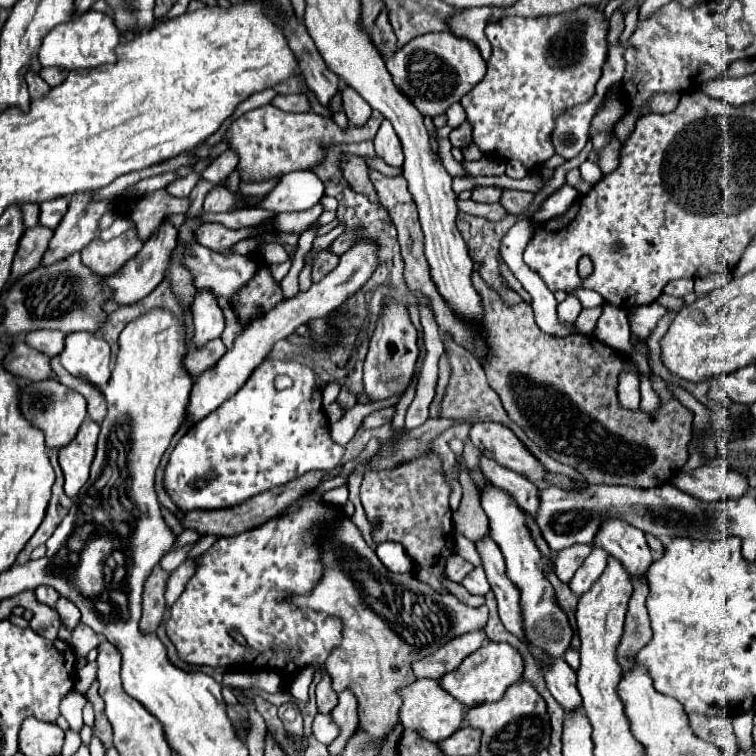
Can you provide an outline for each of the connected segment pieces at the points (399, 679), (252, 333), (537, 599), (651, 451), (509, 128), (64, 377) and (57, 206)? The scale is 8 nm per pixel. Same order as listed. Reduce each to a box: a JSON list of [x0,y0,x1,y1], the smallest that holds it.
[[291,522,487,738],[187,242,377,424],[479,482,573,658],[473,272,693,488],[461,6,607,170],[51,356,107,424],[39,198,67,230]]

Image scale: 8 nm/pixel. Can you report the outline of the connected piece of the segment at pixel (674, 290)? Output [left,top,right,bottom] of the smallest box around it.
[665,278,693,298]

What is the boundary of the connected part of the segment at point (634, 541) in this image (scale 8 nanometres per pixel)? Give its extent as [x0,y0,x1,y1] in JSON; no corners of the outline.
[595,520,653,578]

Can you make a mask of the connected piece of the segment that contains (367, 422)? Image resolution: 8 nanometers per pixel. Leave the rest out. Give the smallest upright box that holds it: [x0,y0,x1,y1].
[361,408,395,428]

